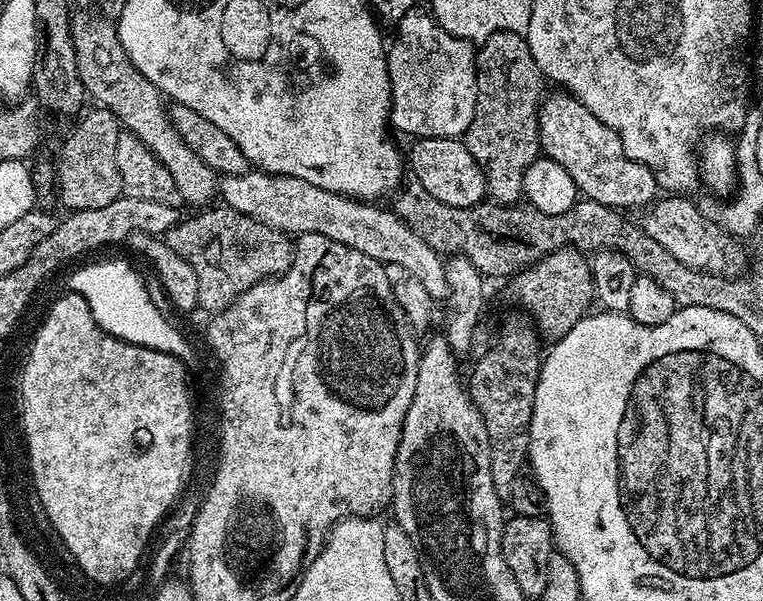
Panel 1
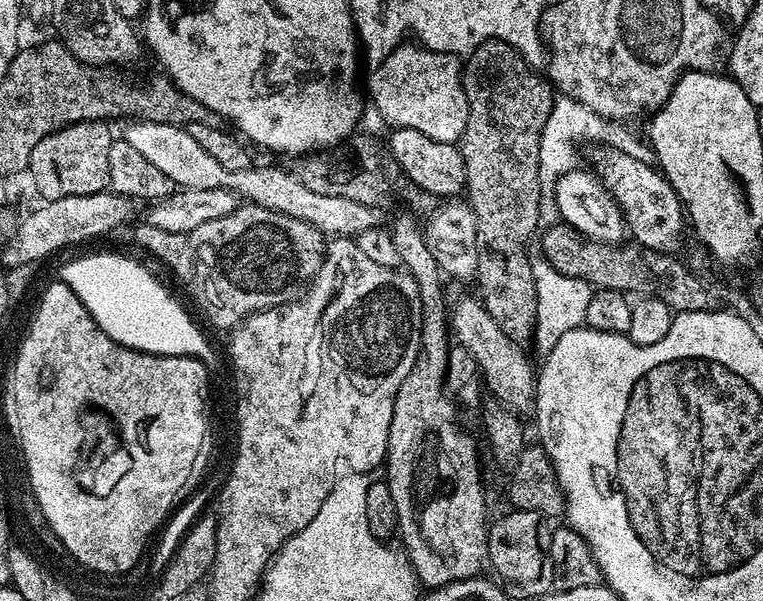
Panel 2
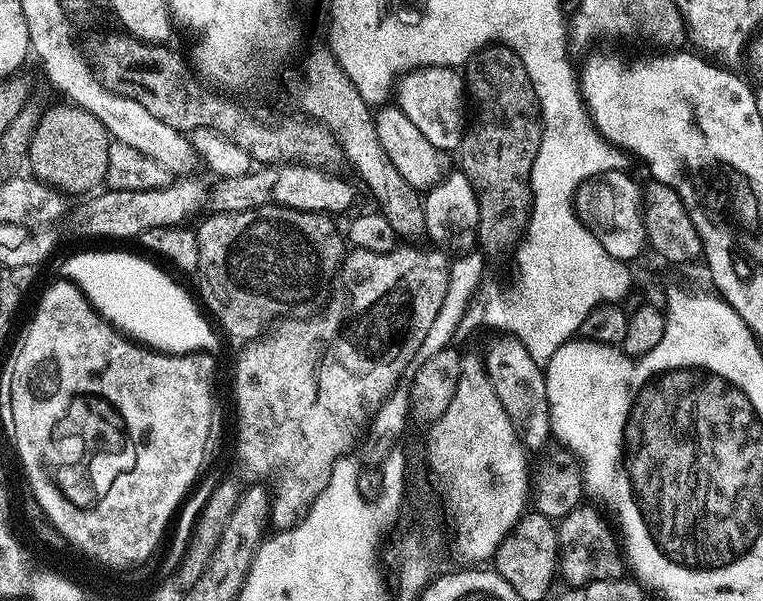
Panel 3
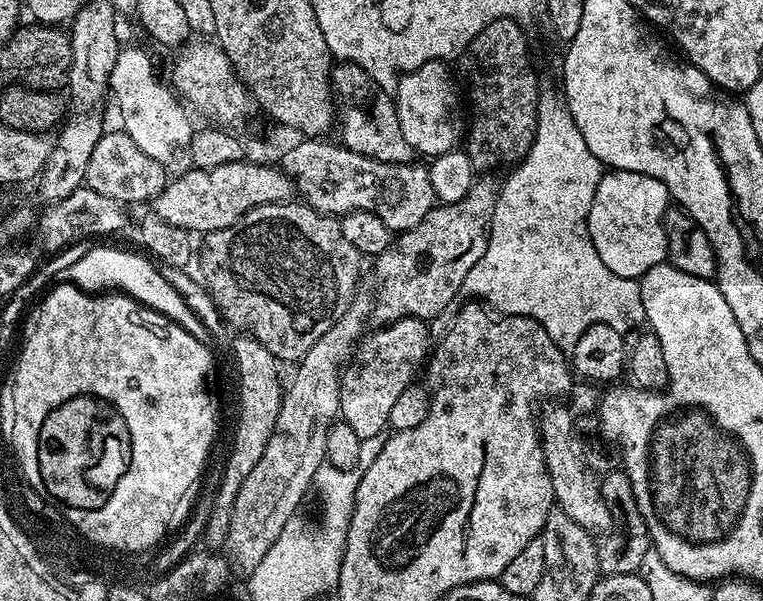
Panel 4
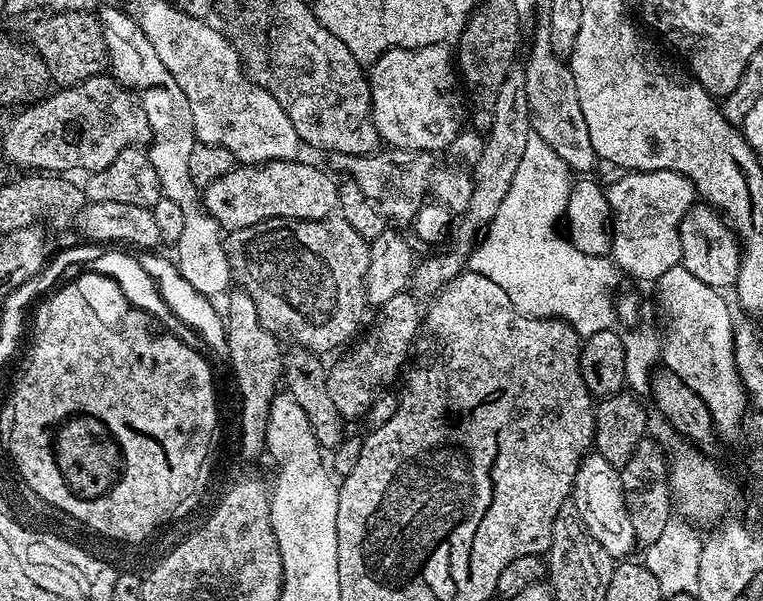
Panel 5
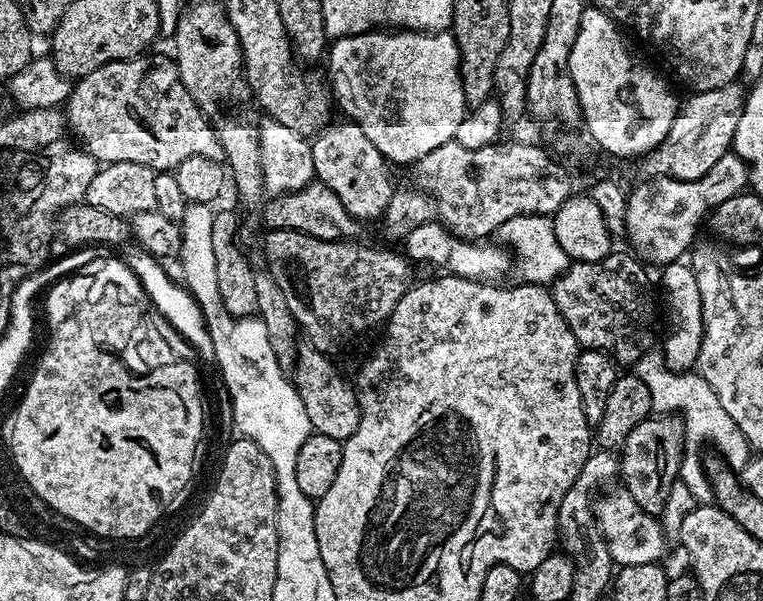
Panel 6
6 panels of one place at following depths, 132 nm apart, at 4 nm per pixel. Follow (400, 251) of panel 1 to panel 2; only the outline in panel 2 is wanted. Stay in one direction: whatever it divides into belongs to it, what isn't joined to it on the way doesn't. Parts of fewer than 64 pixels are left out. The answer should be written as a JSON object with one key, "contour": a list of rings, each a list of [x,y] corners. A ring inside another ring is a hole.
{"contour":[[[142,119],[129,124],[132,125],[122,132],[123,139],[128,140],[130,146],[134,146],[138,154],[142,154],[142,158],[154,162],[154,166],[158,166],[158,170],[162,170],[162,174],[166,174],[166,178],[170,178],[177,189],[225,188],[240,197],[241,201],[257,204],[278,214],[286,214],[290,218],[302,218],[302,222],[336,238],[354,238],[362,234],[362,230],[381,227],[382,220],[379,216],[381,213],[377,209],[366,206],[362,202],[354,202],[350,198],[318,194],[317,191],[310,190],[287,167],[275,168],[272,164],[264,164],[261,168],[253,166],[246,170],[226,170],[222,162],[206,154],[206,150],[202,150],[202,146],[194,142],[187,127],[178,124],[159,124]],[[475,295],[464,296],[450,308],[450,328],[454,333],[455,343],[461,344],[469,351],[476,363],[479,375],[488,382],[489,388],[498,398],[499,403],[515,410],[517,413],[531,413],[536,407],[536,377],[534,364],[528,361],[525,349],[515,344],[490,318],[483,303]]]}

